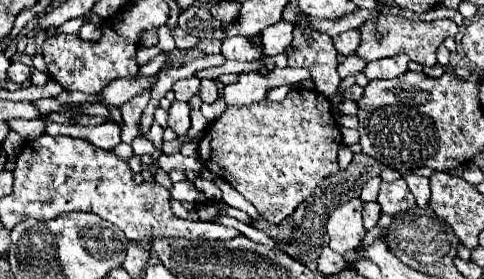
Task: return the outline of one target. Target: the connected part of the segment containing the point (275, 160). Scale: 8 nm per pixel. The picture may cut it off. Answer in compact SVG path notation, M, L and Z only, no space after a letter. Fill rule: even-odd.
M293 88L283 102L261 100L247 106L227 106L221 118L217 118L199 140L199 160L205 168L219 174L237 192L241 192L257 208L261 218L271 224L279 224L313 194L325 176L339 172L337 150L341 140L343 138L329 100L315 90Z

